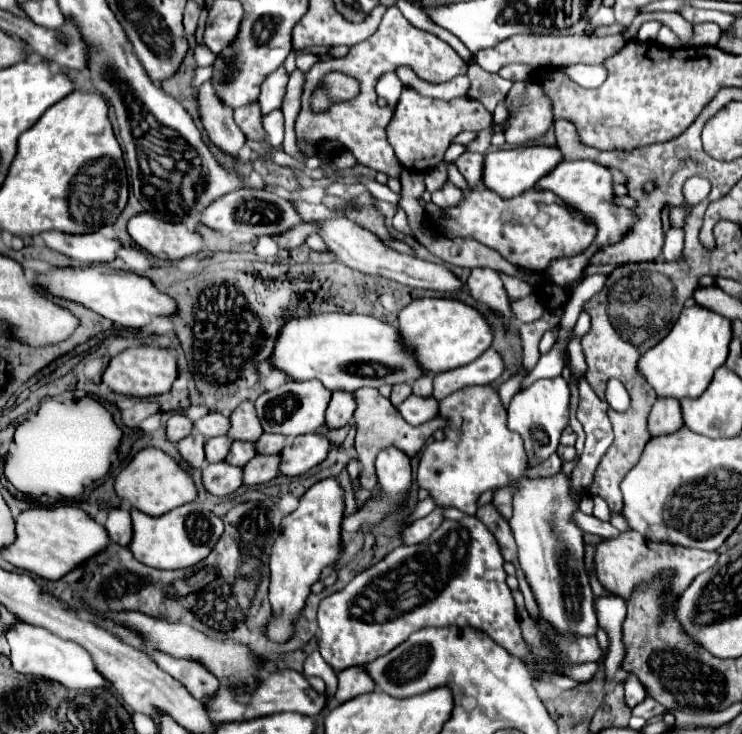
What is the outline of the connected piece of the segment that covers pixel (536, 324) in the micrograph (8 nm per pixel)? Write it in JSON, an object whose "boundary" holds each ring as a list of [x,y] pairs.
{"boundary":[[[544,311],[544,317],[538,319],[538,321],[532,321],[532,323],[526,323],[526,325],[520,325],[520,341],[522,341],[522,353],[524,353],[524,369],[526,371],[532,371],[534,365],[538,363],[540,359],[540,351],[538,351],[538,343],[542,339],[542,335],[550,329],[554,329],[560,321],[562,313],[552,313],[552,311]]]}

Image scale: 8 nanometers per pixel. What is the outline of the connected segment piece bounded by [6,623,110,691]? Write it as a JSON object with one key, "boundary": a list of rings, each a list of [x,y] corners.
{"boundary":[[[20,623],[6,633],[6,639],[12,649],[12,655],[10,655],[12,667],[18,673],[42,677],[48,681],[58,681],[66,689],[74,689],[74,691],[92,691],[98,687],[102,687],[102,689],[110,687],[106,677],[96,669],[96,665],[92,665],[92,659],[88,657],[88,653],[80,645],[66,641],[66,639],[60,639],[58,635],[50,633],[48,629]]]}

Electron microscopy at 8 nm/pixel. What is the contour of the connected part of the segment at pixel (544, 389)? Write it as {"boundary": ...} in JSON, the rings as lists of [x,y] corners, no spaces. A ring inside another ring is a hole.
{"boundary":[[[562,377],[534,381],[530,387],[520,389],[508,405],[508,429],[522,435],[530,465],[546,461],[556,451],[560,433],[564,427],[568,427],[568,419],[570,419],[570,391]]]}

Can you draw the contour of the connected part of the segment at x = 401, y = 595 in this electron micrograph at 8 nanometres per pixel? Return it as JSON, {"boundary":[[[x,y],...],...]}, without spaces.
{"boundary":[[[476,517],[444,521],[426,541],[396,547],[380,563],[358,573],[342,591],[324,597],[318,607],[320,653],[324,661],[334,667],[334,671],[374,661],[424,627],[448,625],[482,629],[492,641],[502,645],[506,651],[512,651],[514,657],[524,659],[528,655],[528,643],[520,633],[520,621],[516,617],[516,603],[510,587],[506,585],[500,547],[494,535],[488,533],[488,529],[476,521]]]}

